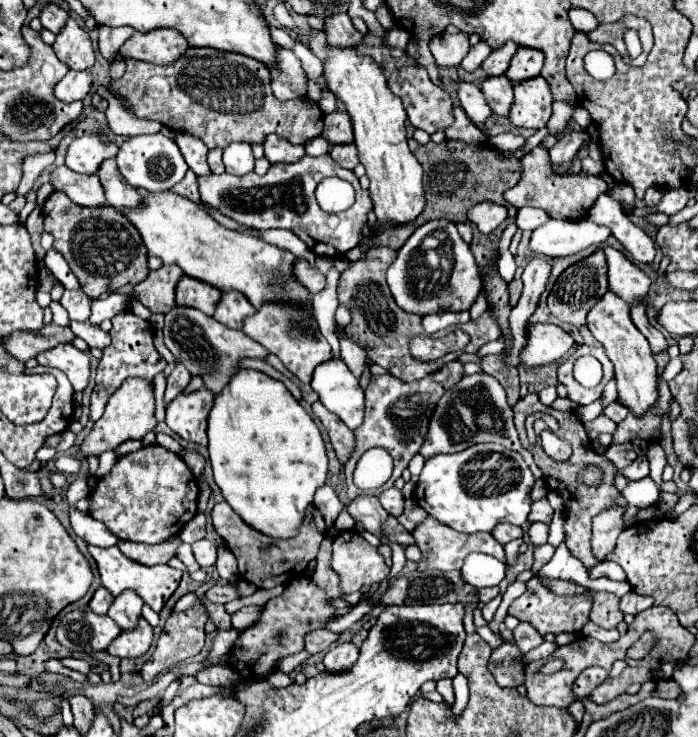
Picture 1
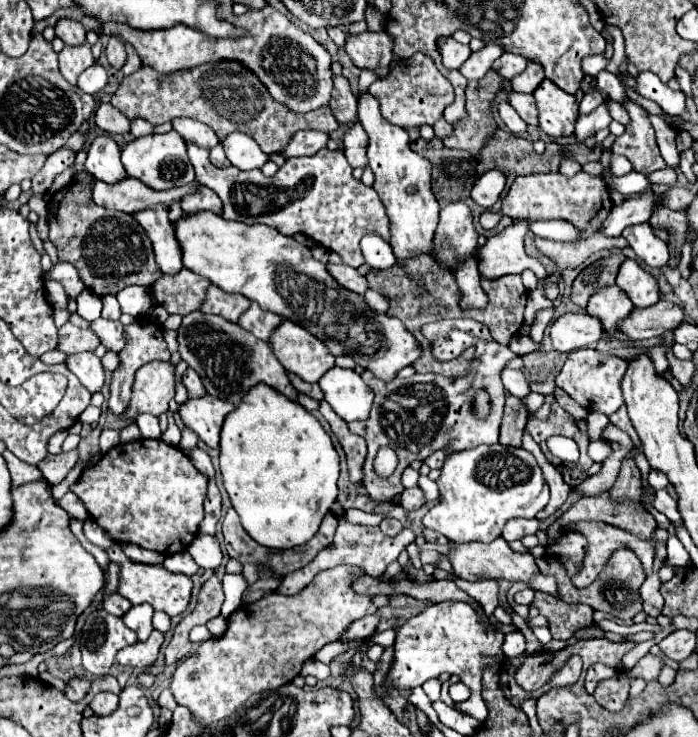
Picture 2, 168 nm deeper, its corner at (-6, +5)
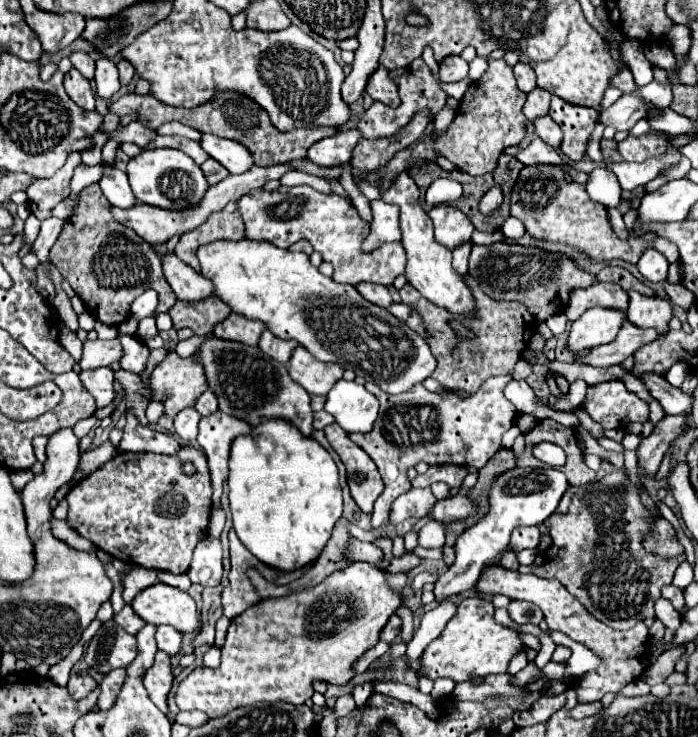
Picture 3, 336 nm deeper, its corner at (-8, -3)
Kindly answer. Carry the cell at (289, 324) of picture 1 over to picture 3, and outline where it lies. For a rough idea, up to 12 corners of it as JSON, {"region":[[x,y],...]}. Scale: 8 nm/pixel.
{"region":[[304,347],[288,373],[310,395],[328,395],[340,365],[320,363]]}

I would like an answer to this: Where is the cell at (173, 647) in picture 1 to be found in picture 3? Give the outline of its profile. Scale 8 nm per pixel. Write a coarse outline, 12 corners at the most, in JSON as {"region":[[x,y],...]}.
{"region":[[222,585],[202,591],[202,629],[194,645],[212,645],[222,617]]}

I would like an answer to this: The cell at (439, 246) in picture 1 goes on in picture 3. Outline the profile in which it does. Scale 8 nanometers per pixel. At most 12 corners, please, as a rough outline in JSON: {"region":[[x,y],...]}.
{"region":[[460,209],[428,211],[436,239],[448,249],[470,241],[474,225]]}

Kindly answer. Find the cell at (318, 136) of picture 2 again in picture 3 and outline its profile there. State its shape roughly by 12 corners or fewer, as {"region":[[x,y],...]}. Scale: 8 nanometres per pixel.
{"region":[[358,129],[312,145],[308,159],[322,167],[348,163]]}

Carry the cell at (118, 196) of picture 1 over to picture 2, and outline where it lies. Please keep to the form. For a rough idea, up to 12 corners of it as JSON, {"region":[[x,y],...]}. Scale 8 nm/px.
{"region":[[166,205],[134,213],[164,273],[182,269]]}

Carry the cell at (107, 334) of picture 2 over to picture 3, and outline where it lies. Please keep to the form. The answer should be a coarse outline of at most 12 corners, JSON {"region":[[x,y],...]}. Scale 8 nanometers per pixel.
{"region":[[118,335],[124,349],[122,369],[144,373],[148,347],[130,335]]}

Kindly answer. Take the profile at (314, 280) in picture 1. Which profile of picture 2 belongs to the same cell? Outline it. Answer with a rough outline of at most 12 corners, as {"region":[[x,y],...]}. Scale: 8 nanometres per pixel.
{"region":[[332,265],[326,269],[344,289],[366,293],[368,283],[354,267]]}

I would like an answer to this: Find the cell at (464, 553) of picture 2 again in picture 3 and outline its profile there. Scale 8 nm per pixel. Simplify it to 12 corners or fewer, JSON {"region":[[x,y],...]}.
{"region":[[500,565],[476,587],[536,603],[552,631],[600,655],[576,681],[578,703],[640,679],[650,629],[600,623],[556,579]]}

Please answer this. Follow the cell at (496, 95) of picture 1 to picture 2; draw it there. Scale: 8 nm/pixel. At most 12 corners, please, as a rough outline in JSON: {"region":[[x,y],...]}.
{"region":[[508,89],[508,103],[528,125],[538,125],[532,95]]}

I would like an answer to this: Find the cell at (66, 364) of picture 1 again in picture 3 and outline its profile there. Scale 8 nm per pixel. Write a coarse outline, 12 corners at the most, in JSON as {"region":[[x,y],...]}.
{"region":[[110,367],[82,371],[82,385],[98,409],[114,401]]}

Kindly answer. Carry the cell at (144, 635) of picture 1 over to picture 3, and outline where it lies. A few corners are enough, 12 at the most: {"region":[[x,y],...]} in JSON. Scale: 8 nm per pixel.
{"region":[[158,651],[144,675],[150,699],[166,715],[172,689],[170,657]]}

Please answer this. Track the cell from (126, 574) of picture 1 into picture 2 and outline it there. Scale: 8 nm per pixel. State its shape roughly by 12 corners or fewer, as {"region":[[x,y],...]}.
{"region":[[114,543],[108,551],[120,567],[118,593],[132,605],[150,603],[180,615],[192,579],[162,565],[130,561]]}

